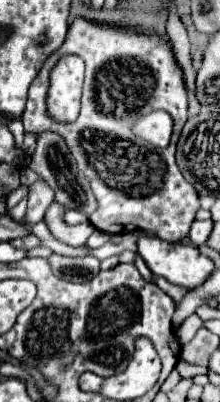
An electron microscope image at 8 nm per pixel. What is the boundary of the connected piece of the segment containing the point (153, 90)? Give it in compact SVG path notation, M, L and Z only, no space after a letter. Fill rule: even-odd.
M76 19L66 35L64 45L60 51L50 55L50 59L44 63L40 69L40 75L30 87L28 93L28 103L22 115L24 129L30 133L40 133L40 131L58 131L64 135L80 171L90 179L92 191L98 199L98 209L94 213L92 225L98 227L104 233L110 235L120 235L120 233L132 233L134 229L150 229L154 231L160 239L178 243L180 239L188 237L190 225L196 217L196 211L200 209L198 193L196 189L182 177L178 165L176 165L176 143L180 139L182 127L188 119L188 97L184 91L184 79L182 71L174 61L172 49L164 37L146 37L134 31L122 31L116 27L104 27L104 25L94 25L86 19ZM64 55L78 55L86 63L86 79L84 79L84 95L82 95L82 107L78 113L78 119L74 123L60 123L60 121L48 121L48 107L46 107L46 97L48 97L48 85L50 85L50 69L58 63L60 57ZM155 110L168 111L174 119L174 133L172 141L166 149L158 149L150 145L148 141L142 141L140 137L132 135L130 125L134 123L140 114L146 115Z

